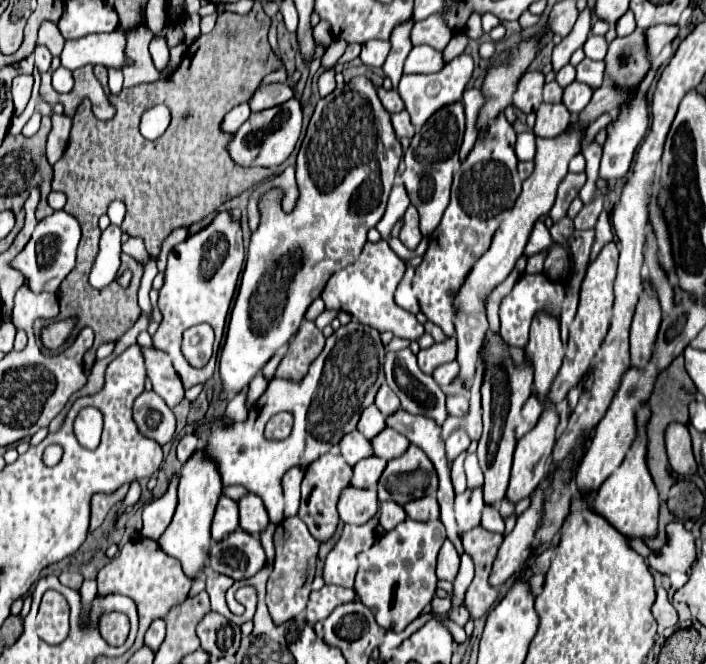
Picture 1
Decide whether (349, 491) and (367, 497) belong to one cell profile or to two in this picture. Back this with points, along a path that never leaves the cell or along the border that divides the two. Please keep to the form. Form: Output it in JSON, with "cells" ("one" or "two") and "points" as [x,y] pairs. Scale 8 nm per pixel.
{"cells":"one","points":[[358,497]]}

